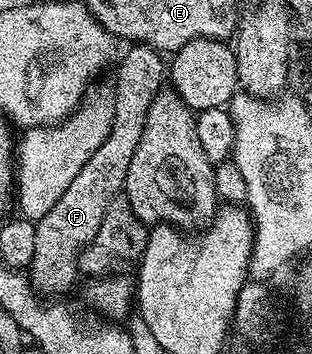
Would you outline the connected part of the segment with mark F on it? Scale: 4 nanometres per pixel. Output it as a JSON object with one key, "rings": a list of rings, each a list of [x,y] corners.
{"rings":[[[144,45],[130,46],[130,51],[125,56],[120,56],[121,64],[117,67],[117,88],[113,91],[111,106],[113,109],[113,124],[107,133],[107,141],[87,157],[87,165],[75,173],[71,185],[67,185],[63,197],[55,201],[55,206],[41,219],[36,220],[35,229],[35,255],[31,257],[31,265],[27,268],[30,283],[34,291],[42,297],[61,297],[64,291],[73,287],[73,282],[79,279],[77,262],[81,251],[99,233],[103,225],[103,217],[107,213],[107,205],[116,195],[122,194],[127,169],[131,165],[131,157],[135,157],[135,149],[139,149],[139,137],[143,137],[143,125],[147,121],[147,111],[151,109],[151,101],[159,94],[167,83],[167,59],[162,52],[153,47]]]}

